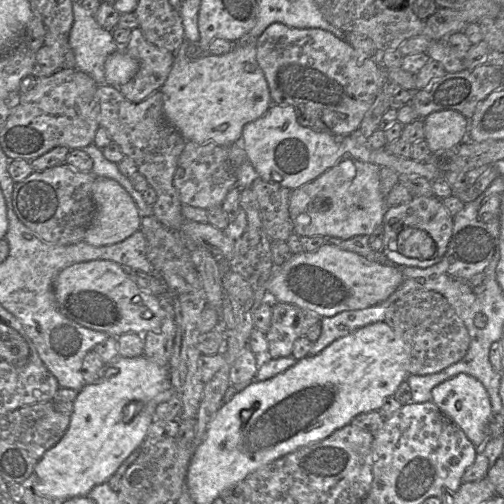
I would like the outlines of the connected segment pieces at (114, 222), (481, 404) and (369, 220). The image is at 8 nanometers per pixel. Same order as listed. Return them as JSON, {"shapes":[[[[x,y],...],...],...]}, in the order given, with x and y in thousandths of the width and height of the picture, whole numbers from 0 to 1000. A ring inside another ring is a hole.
{"shapes":[[[[190,351],[183,373],[187,425],[173,450],[165,480],[183,488],[212,488],[242,480],[278,456],[286,429],[278,425],[256,383],[228,357]]],[[[909,742],[863,766],[857,798],[893,829],[946,889],[968,873],[968,839],[978,821],[970,784],[952,756],[927,742]]],[[[673,313],[673,321],[659,333],[645,339],[631,353],[579,377],[573,397],[573,427],[583,462],[593,470],[635,468],[647,474],[671,472],[679,476],[694,474],[704,468],[734,468],[760,446],[762,427],[770,413],[764,391],[754,379],[754,331],[740,323],[700,317],[706,331],[704,351],[696,357],[685,353],[675,335],[675,321],[687,315]],[[609,425],[617,438],[609,446],[589,440],[589,429]]]]}

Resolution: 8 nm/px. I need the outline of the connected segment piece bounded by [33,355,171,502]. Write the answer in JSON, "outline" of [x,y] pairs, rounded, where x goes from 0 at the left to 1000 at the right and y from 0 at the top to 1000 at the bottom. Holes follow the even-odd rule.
{"outline":[[[286,704],[268,710],[236,706],[212,722],[190,758],[167,764],[155,778],[135,851],[117,877],[75,913],[65,937],[73,944],[73,976],[117,996],[169,986],[190,962],[214,958],[246,913],[290,873],[313,804],[308,802],[308,790],[337,766],[333,730],[317,726]],[[258,800],[278,804],[276,815],[258,835],[248,835],[246,815]]]}

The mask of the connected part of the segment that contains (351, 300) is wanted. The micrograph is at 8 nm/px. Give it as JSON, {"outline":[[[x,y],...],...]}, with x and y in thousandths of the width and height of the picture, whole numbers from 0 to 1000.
{"outline":[[[645,480],[625,500],[581,504],[560,526],[542,524],[528,575],[550,599],[583,603],[643,631],[742,607],[766,595],[798,556],[794,532],[784,526],[736,518]]]}

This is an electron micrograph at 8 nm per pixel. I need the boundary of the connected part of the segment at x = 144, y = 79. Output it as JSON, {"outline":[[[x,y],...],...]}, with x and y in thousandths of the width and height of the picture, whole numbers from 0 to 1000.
{"outline":[[[276,56],[260,60],[254,83],[240,95],[274,121],[276,137],[236,181],[252,198],[280,202],[317,179],[339,139],[345,105],[296,85]]]}

